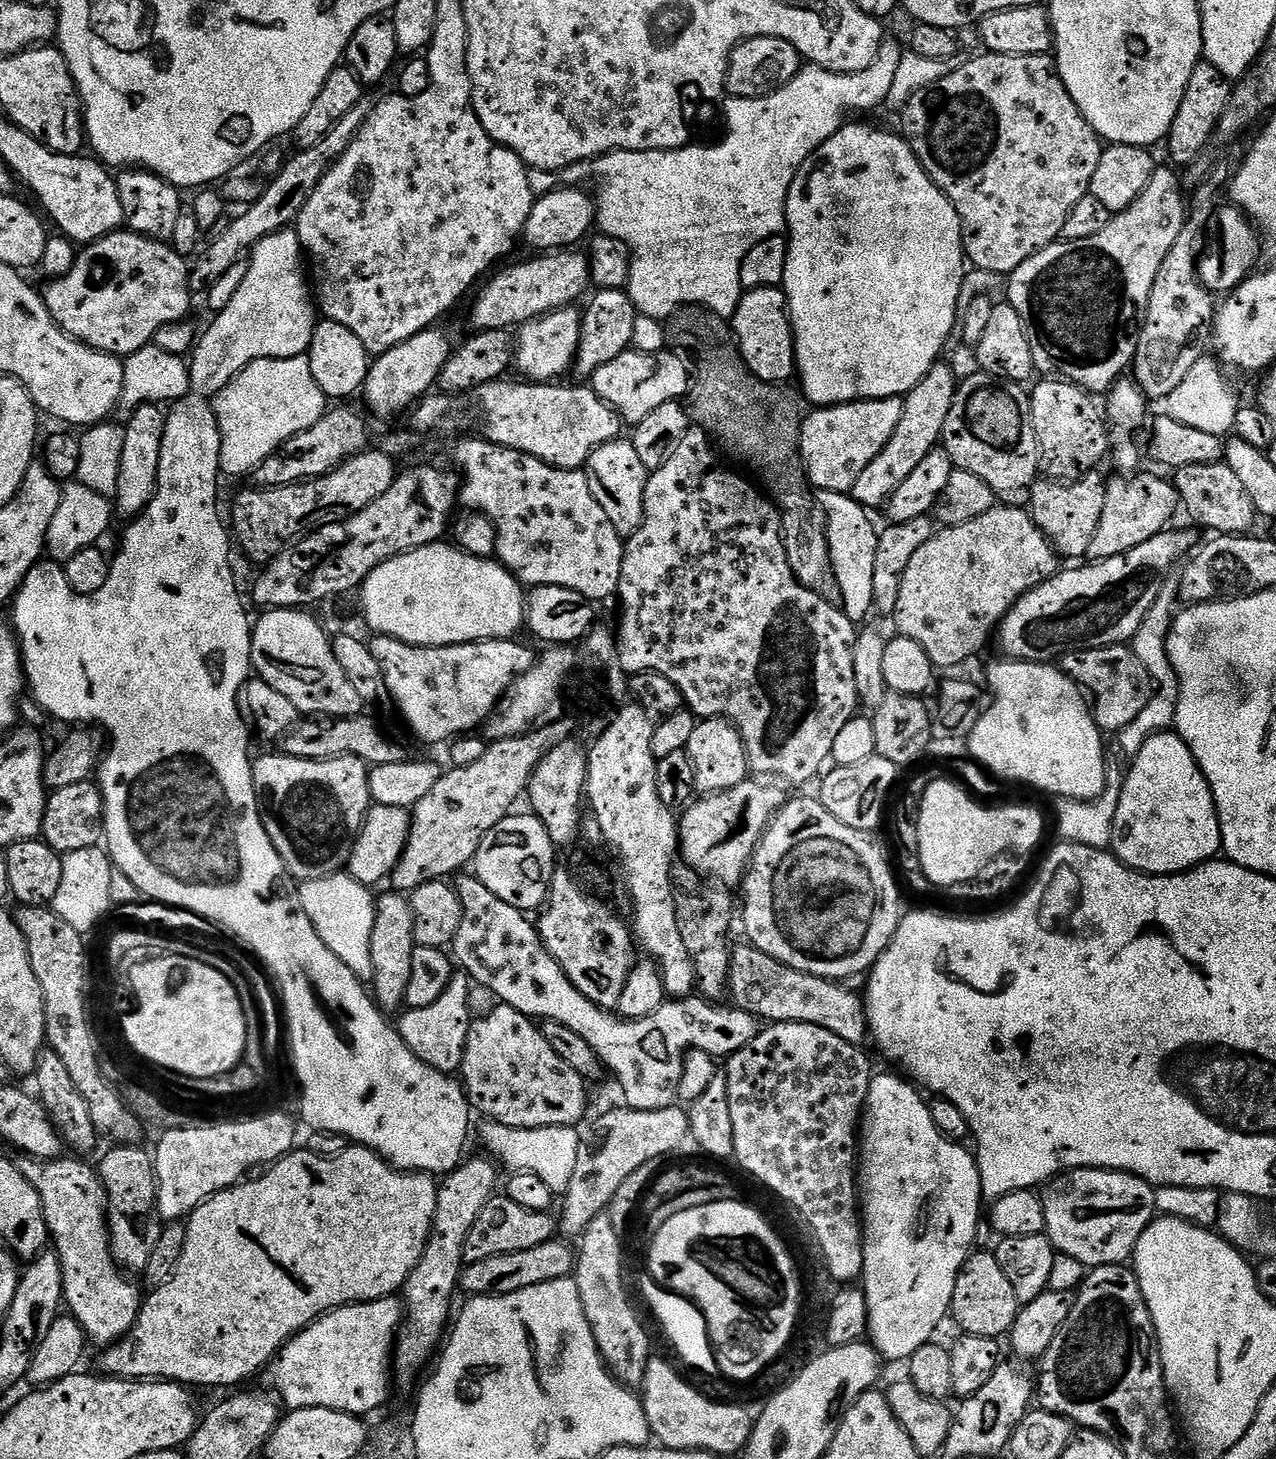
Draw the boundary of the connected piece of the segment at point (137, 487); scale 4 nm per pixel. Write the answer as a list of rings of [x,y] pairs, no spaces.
[[[147,403],[133,409],[128,416],[128,424],[123,425],[125,442],[123,443],[121,464],[117,470],[117,486],[114,493],[114,512],[117,517],[135,518],[154,498],[158,486],[158,461],[162,458],[162,434],[166,434],[166,412],[159,403]]]

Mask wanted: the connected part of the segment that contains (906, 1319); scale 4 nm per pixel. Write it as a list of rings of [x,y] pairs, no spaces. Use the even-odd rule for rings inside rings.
[[[876,1074],[873,1075],[870,1082],[870,1090],[862,1113],[862,1135],[858,1140],[858,1200],[862,1205],[862,1227],[864,1230],[862,1287],[866,1298],[866,1306],[868,1307],[868,1336],[870,1337],[870,1343],[885,1361],[900,1360],[900,1362],[907,1362],[914,1354],[914,1350],[918,1350],[923,1344],[929,1343],[935,1337],[932,1335],[939,1330],[944,1316],[946,1320],[949,1315],[952,1299],[954,1298],[956,1275],[960,1273],[964,1261],[968,1259],[974,1248],[972,1243],[976,1240],[976,1227],[980,1224],[982,1193],[980,1190],[980,1171],[976,1168],[975,1155],[969,1149],[967,1152],[963,1143],[947,1140],[941,1134],[938,1126],[934,1126],[934,1118],[930,1118],[930,1110],[926,1100],[919,1096],[921,1093],[918,1091],[917,1085],[909,1082],[903,1075],[900,1076],[880,1076],[880,1074]]]

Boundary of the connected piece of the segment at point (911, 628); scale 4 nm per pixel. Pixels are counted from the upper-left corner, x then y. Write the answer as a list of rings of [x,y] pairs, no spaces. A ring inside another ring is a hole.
[[[997,506],[982,514],[982,518],[974,518],[974,522],[962,522],[953,528],[941,527],[933,531],[930,542],[918,546],[918,554],[910,558],[910,566],[906,566],[906,574],[902,574],[894,613],[895,631],[906,638],[914,638],[937,669],[956,668],[975,652],[983,650],[984,643],[991,636],[993,639],[1000,621],[1016,605],[1018,598],[1056,575],[1060,563],[1061,557],[1052,543],[1022,508]]]

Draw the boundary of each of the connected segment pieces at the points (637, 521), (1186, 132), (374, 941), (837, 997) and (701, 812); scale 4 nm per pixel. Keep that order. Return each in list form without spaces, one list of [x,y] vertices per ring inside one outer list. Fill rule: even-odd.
[[[617,438],[598,446],[598,450],[590,454],[586,471],[590,482],[590,494],[598,498],[598,506],[606,510],[610,522],[614,522],[614,530],[618,530],[622,538],[633,536],[644,521],[644,495],[650,473],[638,459],[631,439]]]
[[[1201,62],[1194,66],[1194,74],[1190,74],[1190,82],[1186,85],[1186,94],[1182,94],[1182,106],[1178,106],[1178,114],[1174,114],[1174,122],[1166,137],[1173,165],[1195,164],[1203,157],[1200,155],[1203,154],[1204,147],[1213,143],[1218,122],[1232,97],[1232,89],[1230,80],[1212,64]]]
[[[388,890],[385,896],[377,895],[374,931],[370,933],[370,992],[385,1013],[392,1014],[399,1004],[403,1005],[406,1001],[406,986],[410,984],[416,947],[418,945],[414,938],[414,910],[411,899],[395,890]]]
[[[744,942],[741,948],[733,947],[732,961],[729,966],[728,993],[731,1003],[743,1012],[748,1012],[764,1022],[774,1024],[813,1024],[830,1030],[830,1034],[838,1034],[838,1038],[846,1038],[846,1042],[857,1046],[863,1045],[869,1035],[868,1018],[861,997],[855,996],[843,983],[823,980],[820,976],[806,974],[770,958],[770,954],[762,954],[762,950]]]
[[[755,779],[744,780],[738,786],[727,788],[725,792],[705,795],[683,809],[678,820],[678,852],[683,863],[701,877],[725,881],[732,886],[739,885],[748,865],[752,863],[752,856],[764,837],[764,831],[768,829],[773,816],[784,807],[786,795],[782,789],[771,788],[768,785],[771,783]]]

